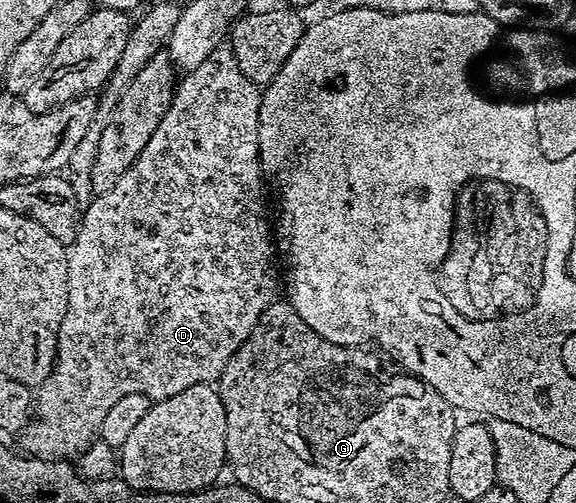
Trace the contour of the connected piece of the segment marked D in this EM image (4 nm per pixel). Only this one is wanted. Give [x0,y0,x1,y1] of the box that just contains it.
[20,47,280,459]

